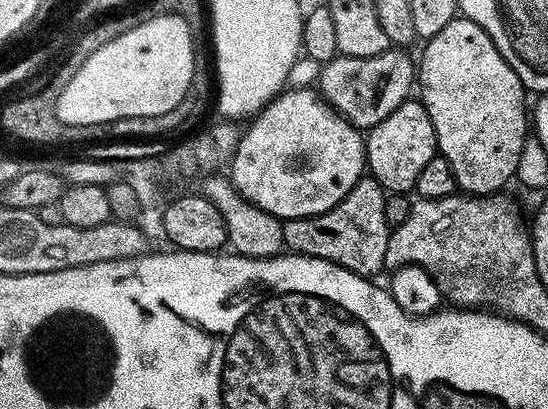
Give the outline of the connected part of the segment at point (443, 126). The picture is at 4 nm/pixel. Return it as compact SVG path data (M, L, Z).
M458 18L447 22L439 34L424 41L425 49L419 60L419 99L425 105L431 118L431 126L435 126L437 135L437 151L453 171L458 189L470 196L491 196L502 191L501 188L512 177L516 177L520 154L527 141L527 89L521 83L519 74L511 70L511 66L499 54L495 42L475 22Z

